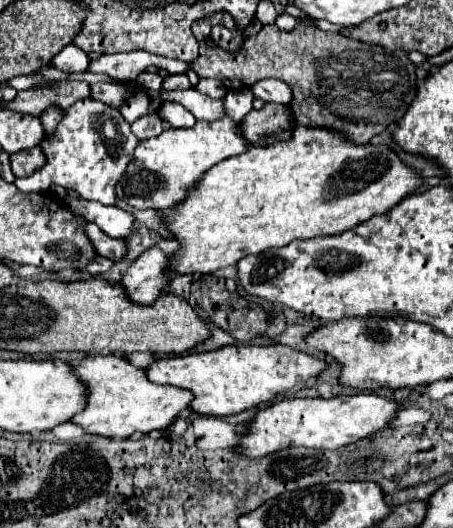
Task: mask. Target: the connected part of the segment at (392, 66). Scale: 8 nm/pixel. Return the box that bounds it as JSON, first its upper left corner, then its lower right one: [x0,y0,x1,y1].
[190,16,416,144]

